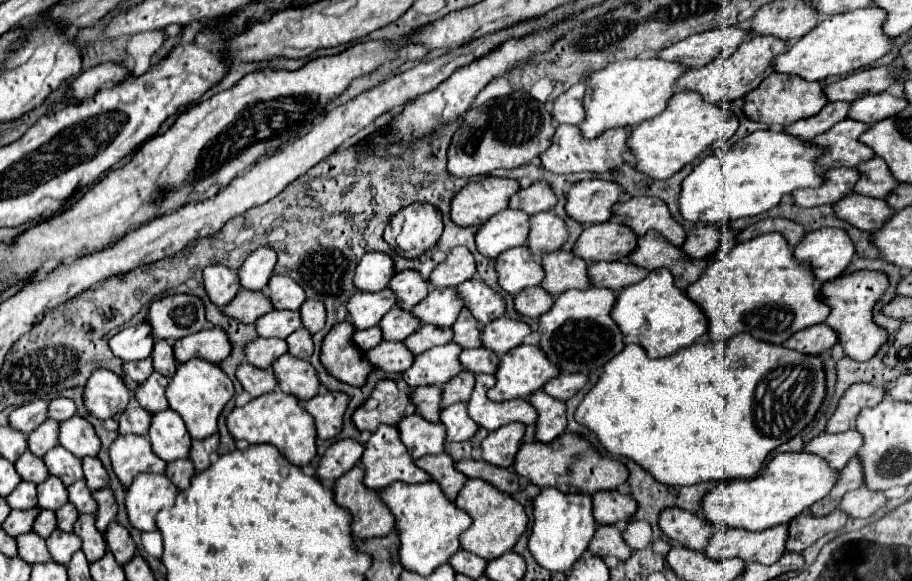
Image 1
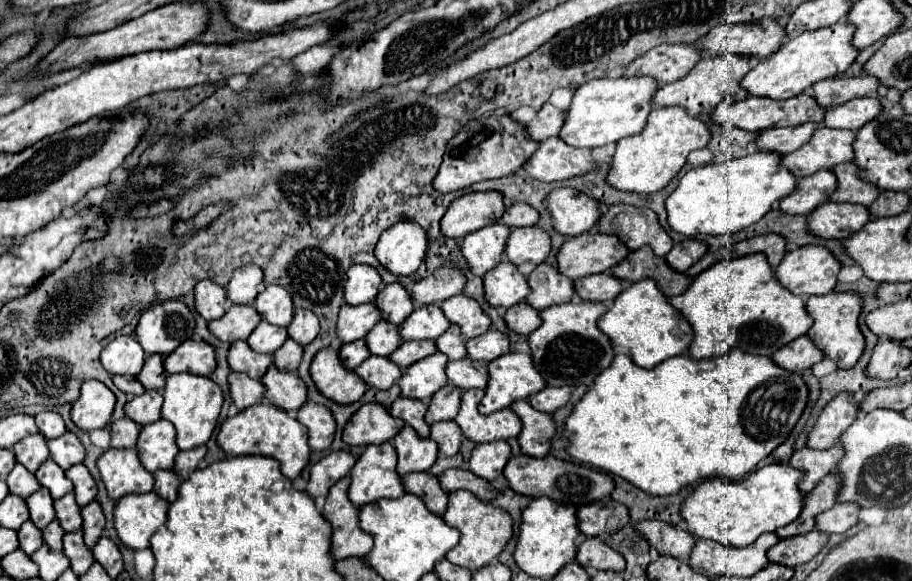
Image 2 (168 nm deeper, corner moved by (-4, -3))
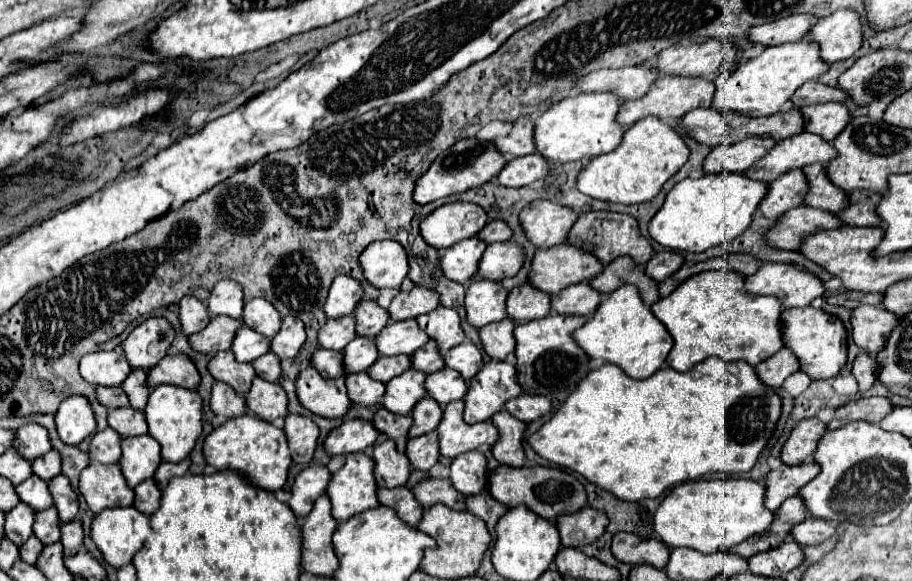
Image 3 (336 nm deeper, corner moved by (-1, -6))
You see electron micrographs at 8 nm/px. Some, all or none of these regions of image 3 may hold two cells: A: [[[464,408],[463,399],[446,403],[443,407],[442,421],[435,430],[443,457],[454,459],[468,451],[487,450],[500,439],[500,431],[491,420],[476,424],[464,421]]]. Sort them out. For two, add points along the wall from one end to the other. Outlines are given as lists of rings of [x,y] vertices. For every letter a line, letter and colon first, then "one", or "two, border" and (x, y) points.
A: one

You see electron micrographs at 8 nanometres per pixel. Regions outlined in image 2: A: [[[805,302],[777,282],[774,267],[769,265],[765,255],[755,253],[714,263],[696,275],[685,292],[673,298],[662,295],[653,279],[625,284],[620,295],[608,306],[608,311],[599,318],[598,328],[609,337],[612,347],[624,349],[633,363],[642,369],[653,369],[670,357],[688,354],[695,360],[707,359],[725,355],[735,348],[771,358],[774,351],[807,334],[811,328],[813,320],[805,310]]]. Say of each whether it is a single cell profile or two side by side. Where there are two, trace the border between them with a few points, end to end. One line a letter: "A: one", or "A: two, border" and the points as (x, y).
A: two, border (668, 298), (668, 302), (684, 318), (692, 331), (692, 339), (687, 348), (688, 353)

